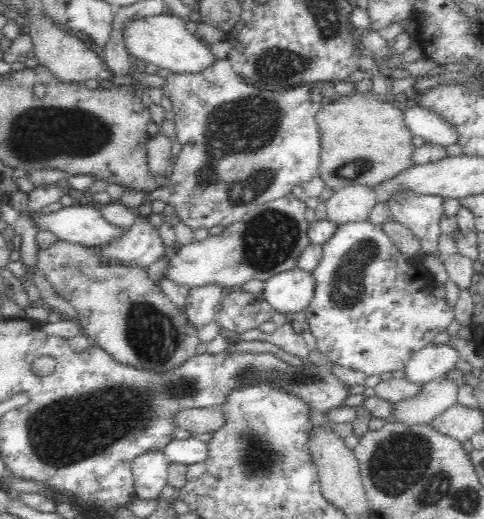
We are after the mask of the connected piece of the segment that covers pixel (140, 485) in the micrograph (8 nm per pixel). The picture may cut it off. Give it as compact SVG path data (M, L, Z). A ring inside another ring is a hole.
M145 452L132 460L133 496L143 500L157 499L167 485L169 465L164 452Z

